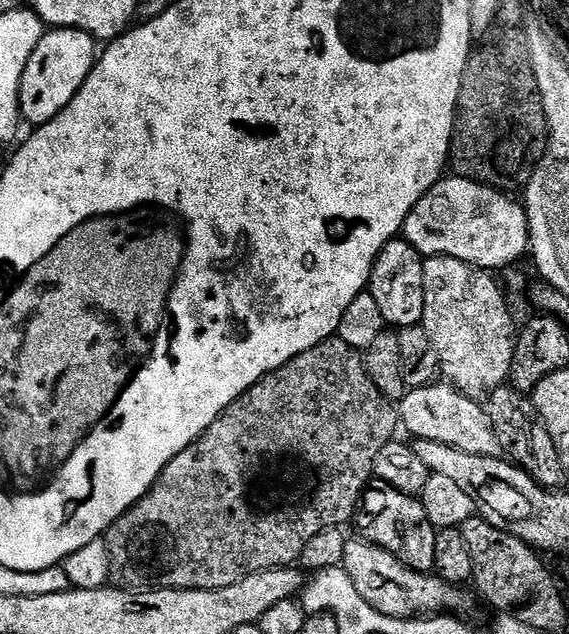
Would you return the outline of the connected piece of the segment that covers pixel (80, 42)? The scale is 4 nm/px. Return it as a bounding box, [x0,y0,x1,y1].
[18,28,96,127]

